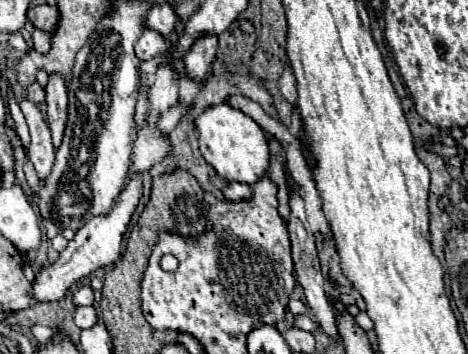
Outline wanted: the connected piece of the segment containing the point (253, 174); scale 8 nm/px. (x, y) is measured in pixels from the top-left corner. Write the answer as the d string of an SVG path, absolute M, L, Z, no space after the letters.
M221 103L205 109L195 119L195 127L199 133L199 151L219 177L247 185L253 185L255 181L265 177L269 169L267 137L265 131L249 115L231 107L229 103Z

